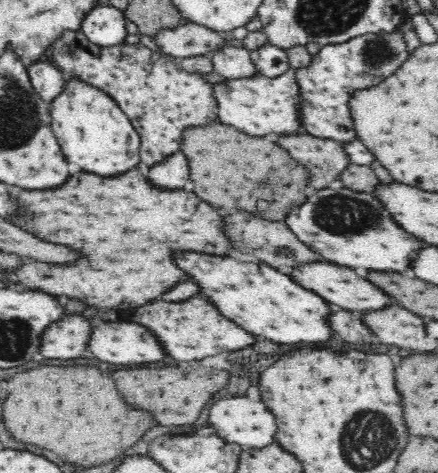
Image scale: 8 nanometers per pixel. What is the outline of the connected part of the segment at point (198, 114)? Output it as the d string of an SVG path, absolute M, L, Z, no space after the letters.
M72 32L72 34L64 34L60 38L60 42L56 42L54 54L50 54L50 62L52 62L52 58L56 60L56 66L66 70L68 74L78 74L78 76L86 78L88 82L92 82L94 86L106 90L126 110L126 114L134 122L136 130L140 132L140 138L142 138L140 160L146 166L164 162L168 156L172 156L170 152L178 152L180 144L184 142L182 140L184 130L188 130L192 126L208 126L208 124L214 124L220 120L218 118L218 100L214 96L214 84L210 84L204 76L186 72L174 60L168 60L162 54L152 52L146 46L122 44L122 46L114 46L114 48L98 48L92 42L88 42L82 32Z

